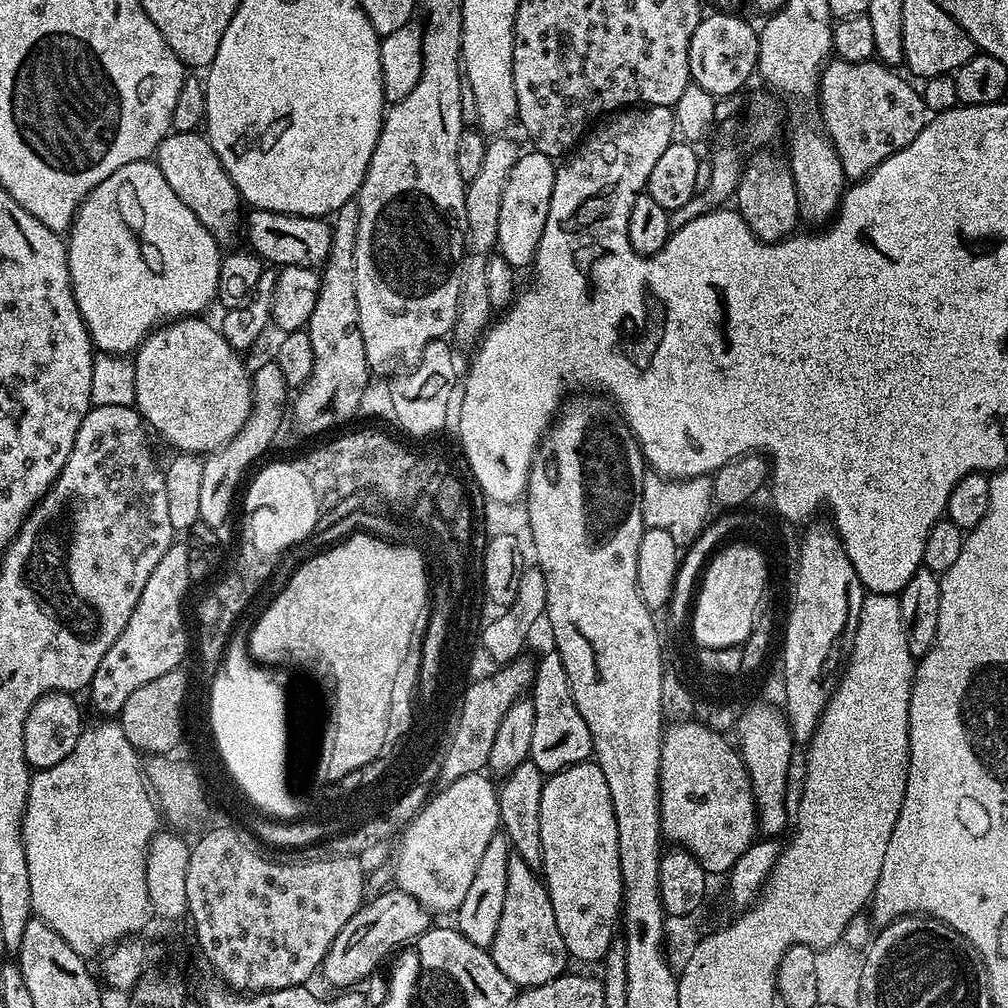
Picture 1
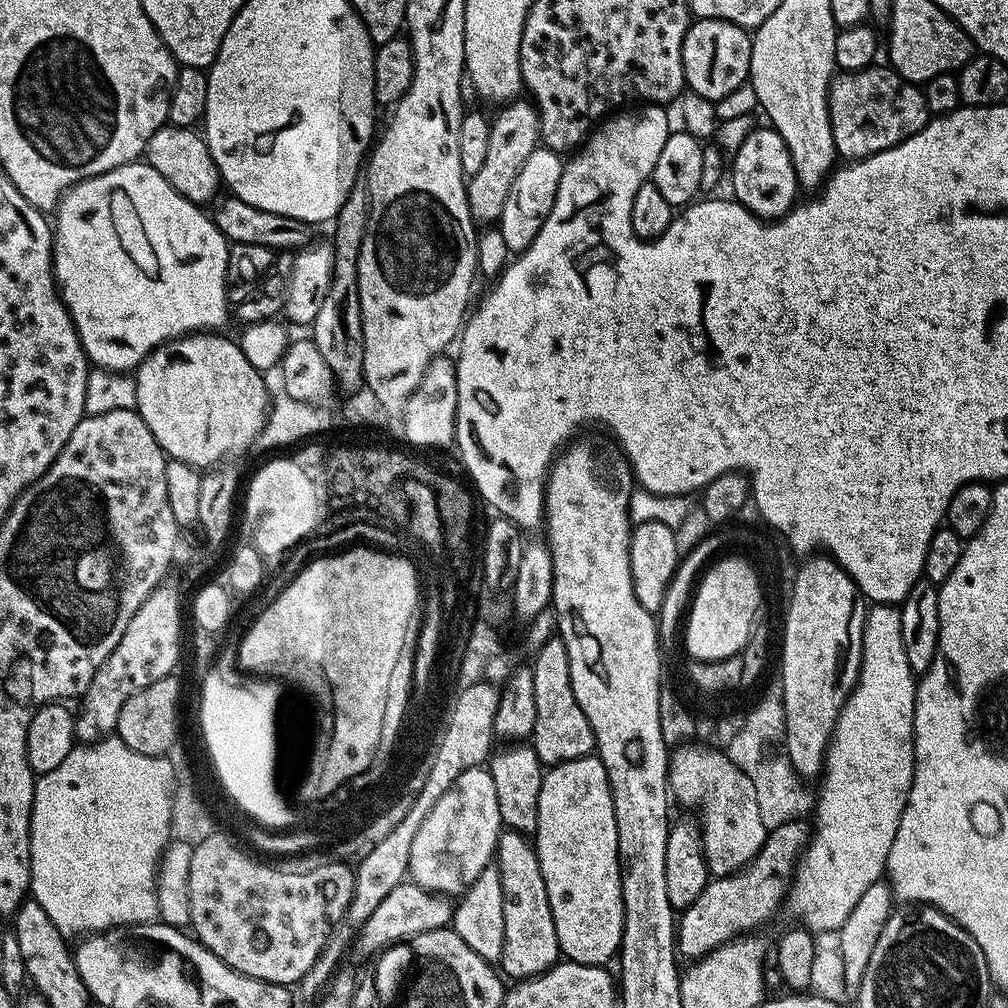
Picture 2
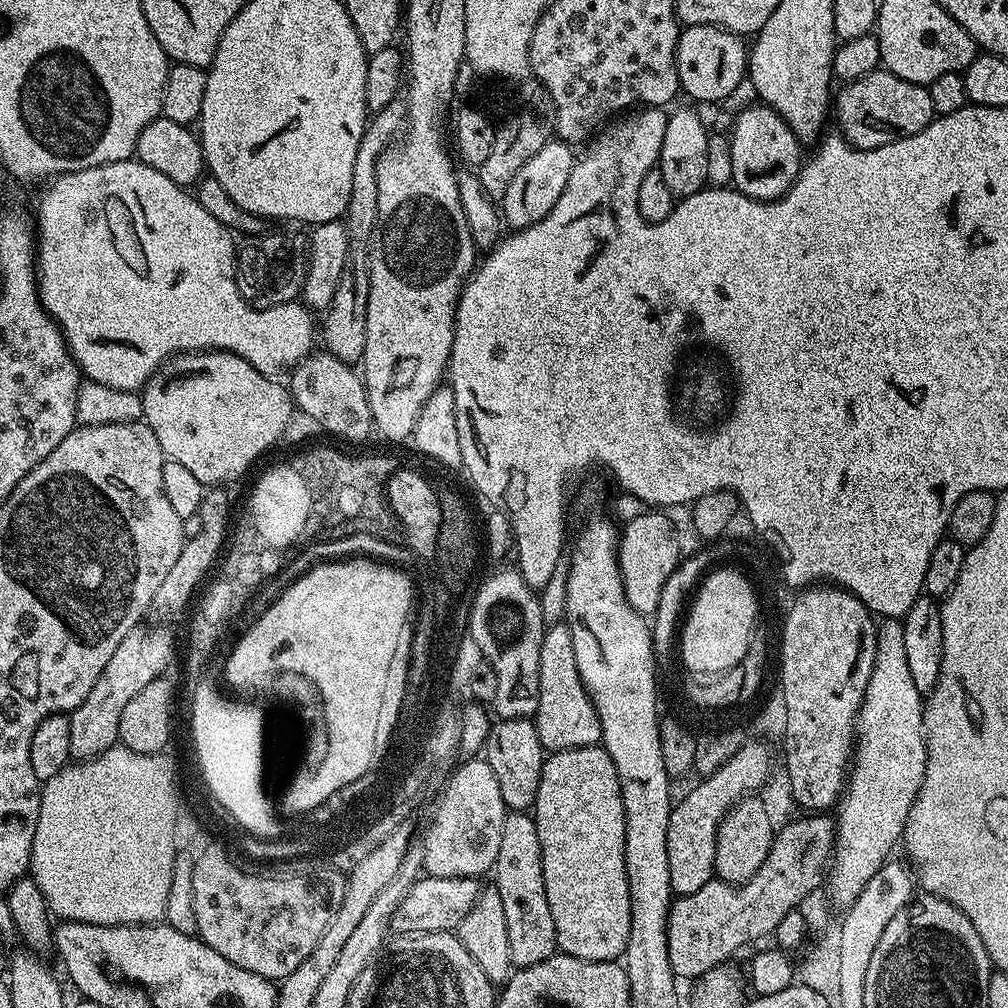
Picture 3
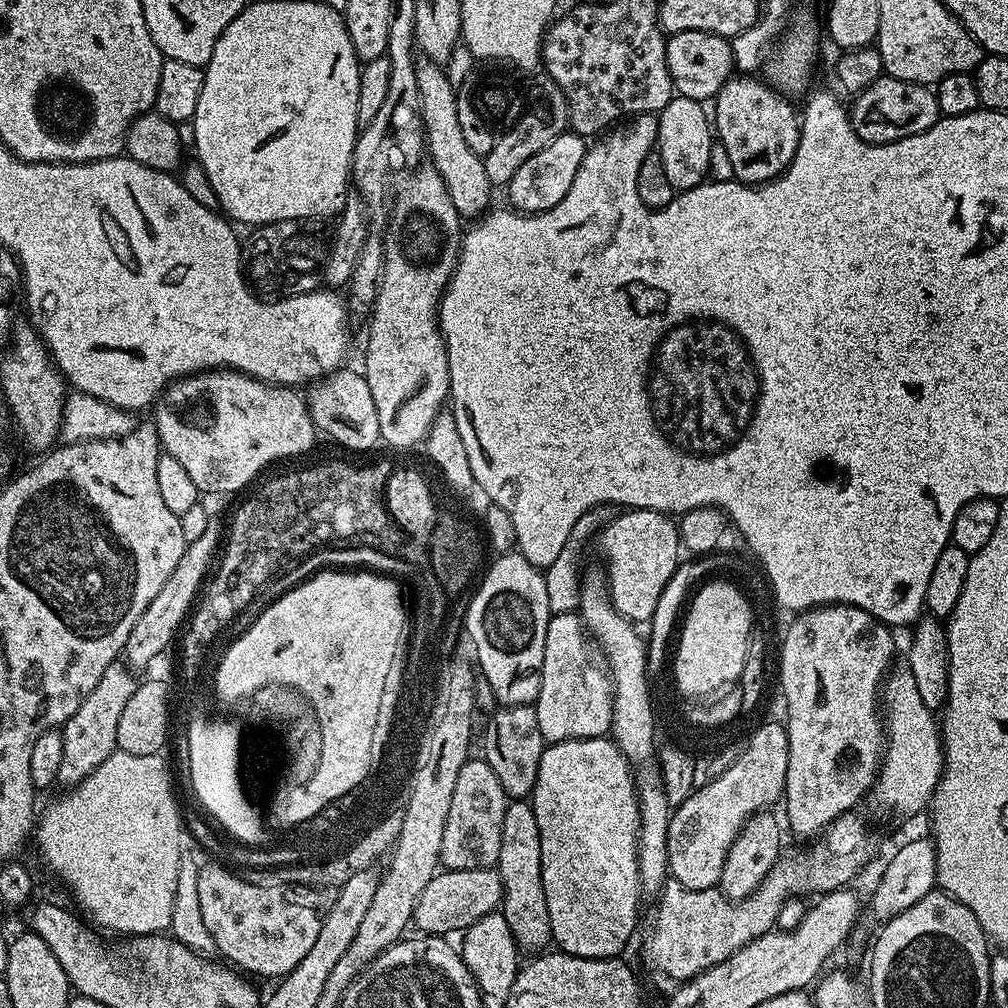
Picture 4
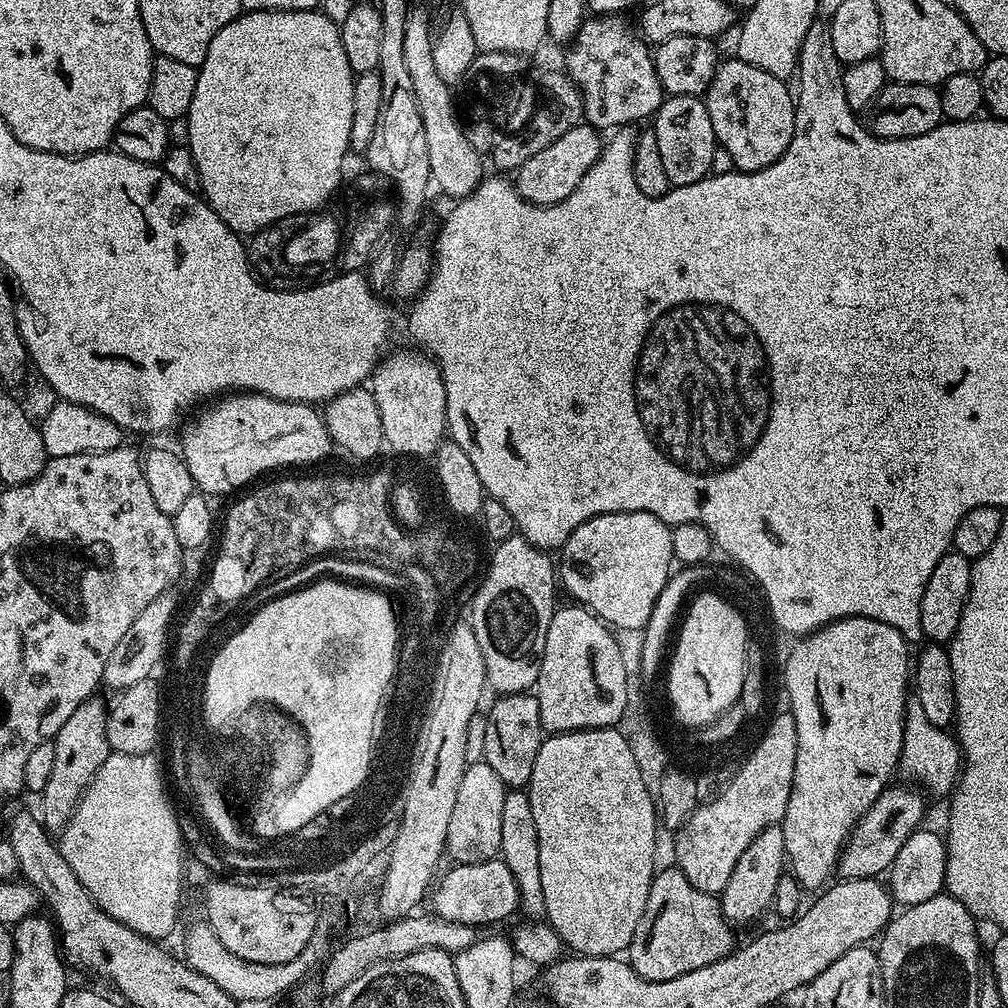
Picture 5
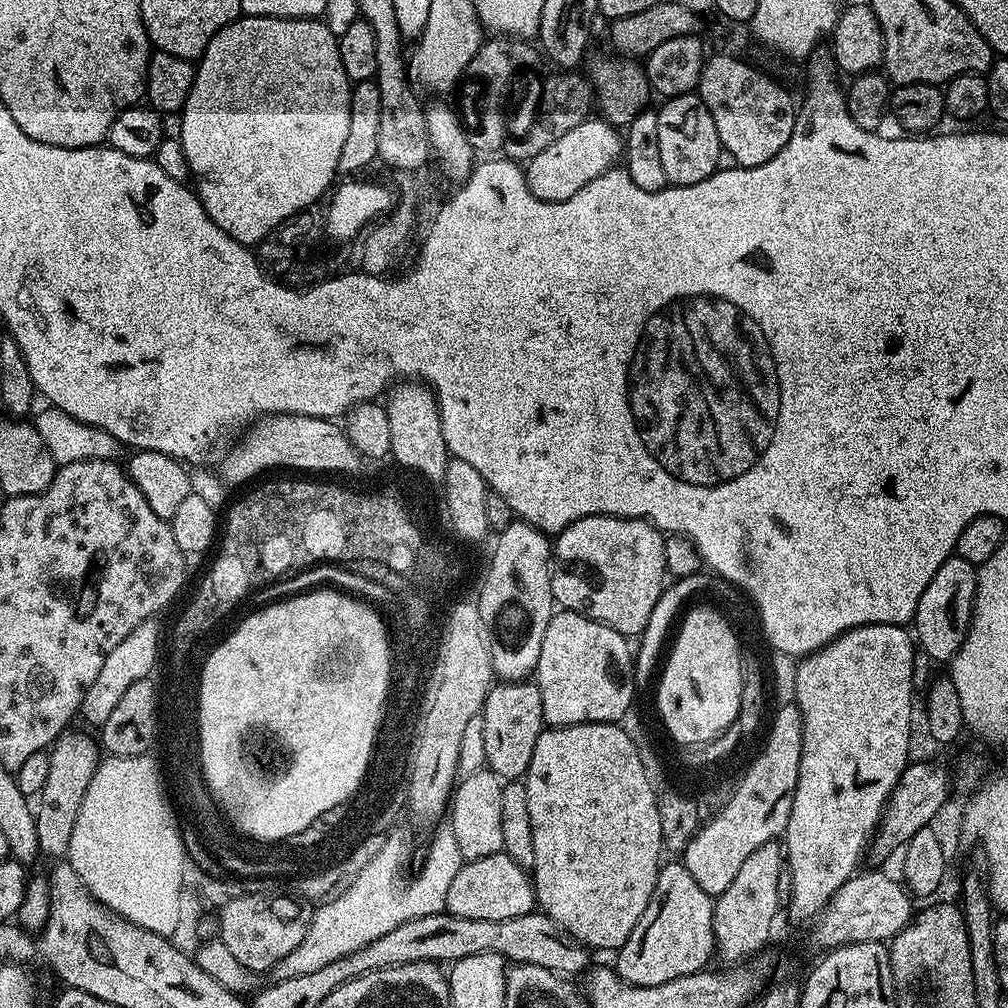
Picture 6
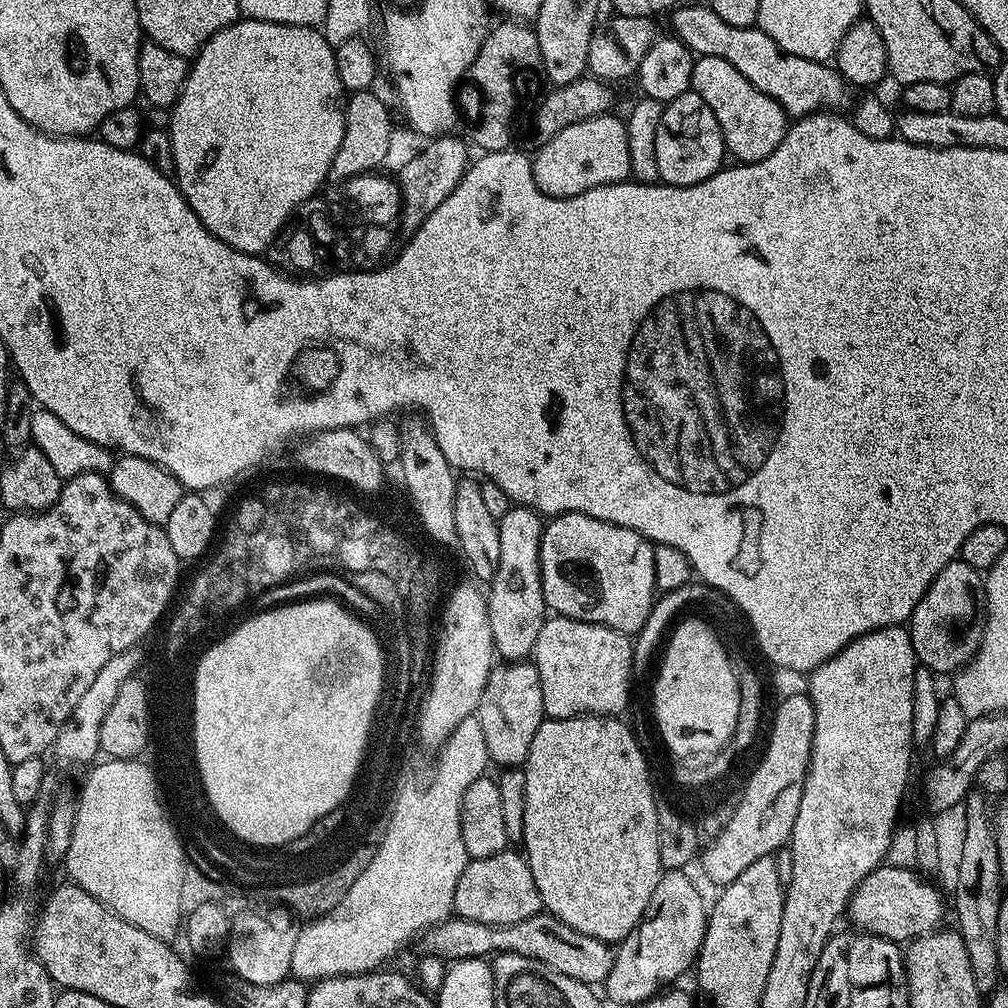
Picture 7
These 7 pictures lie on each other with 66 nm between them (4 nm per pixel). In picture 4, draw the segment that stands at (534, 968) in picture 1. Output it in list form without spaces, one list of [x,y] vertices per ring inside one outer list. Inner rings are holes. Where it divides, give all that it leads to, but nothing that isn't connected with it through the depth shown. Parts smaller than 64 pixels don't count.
[[[516,798],[506,806],[506,814],[502,818],[502,846],[494,867],[502,878],[502,911],[510,926],[510,934],[514,934],[517,949],[521,953],[543,953],[553,943],[550,910],[546,910],[546,890],[542,890],[542,838],[538,834],[538,818],[534,818],[534,810],[527,799]]]

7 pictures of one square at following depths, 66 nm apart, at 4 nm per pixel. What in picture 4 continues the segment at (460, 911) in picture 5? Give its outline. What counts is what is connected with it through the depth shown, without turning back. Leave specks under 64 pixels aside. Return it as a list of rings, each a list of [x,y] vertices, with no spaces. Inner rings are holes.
[[[495,867],[475,868],[474,870],[437,871],[430,882],[426,882],[426,890],[422,890],[422,898],[418,898],[418,906],[412,914],[412,924],[420,927],[421,933],[430,936],[447,937],[448,932],[463,933],[478,918],[486,918],[491,912],[501,907],[504,898],[502,878]]]

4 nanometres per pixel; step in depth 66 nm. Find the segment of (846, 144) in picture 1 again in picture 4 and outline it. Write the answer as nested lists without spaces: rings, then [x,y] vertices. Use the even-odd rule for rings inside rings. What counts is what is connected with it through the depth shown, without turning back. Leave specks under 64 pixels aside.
[[[890,75],[879,76],[866,91],[859,93],[850,104],[852,125],[868,144],[889,144],[914,134],[930,130],[941,118],[936,93],[927,84],[896,80]]]

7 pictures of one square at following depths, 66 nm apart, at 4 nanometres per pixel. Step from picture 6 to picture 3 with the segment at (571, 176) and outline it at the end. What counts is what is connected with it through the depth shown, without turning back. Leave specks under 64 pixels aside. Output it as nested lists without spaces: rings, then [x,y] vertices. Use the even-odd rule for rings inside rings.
[[[553,138],[546,146],[542,146],[542,150],[538,150],[538,154],[534,154],[534,158],[530,158],[530,162],[526,162],[526,166],[522,166],[522,170],[518,170],[518,174],[514,174],[510,186],[506,186],[502,201],[502,220],[509,229],[519,230],[534,226],[542,218],[546,218],[550,210],[554,210],[554,202],[562,198],[562,190],[566,190],[566,182],[570,179],[570,170],[574,163],[572,152],[573,145]]]

